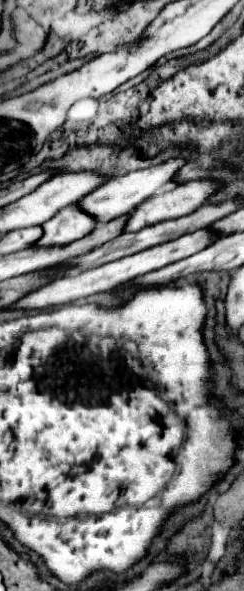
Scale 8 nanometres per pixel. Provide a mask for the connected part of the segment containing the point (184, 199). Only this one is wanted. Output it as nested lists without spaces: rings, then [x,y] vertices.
[[[173,180],[171,184],[163,186],[161,192],[145,198],[145,202],[135,208],[135,212],[129,216],[129,224],[125,224],[125,232],[139,232],[141,228],[161,220],[187,216],[203,206],[219,186],[219,182],[211,180],[193,180],[187,184],[178,184]]]

